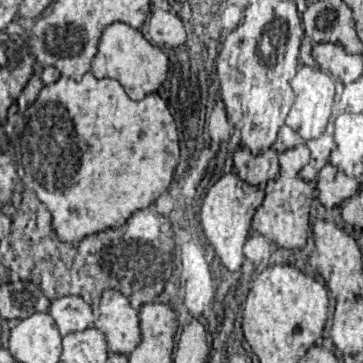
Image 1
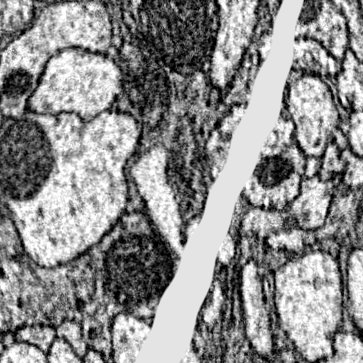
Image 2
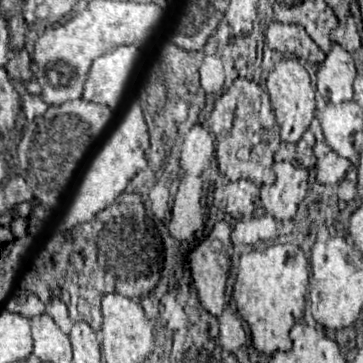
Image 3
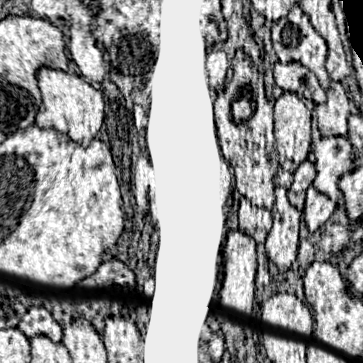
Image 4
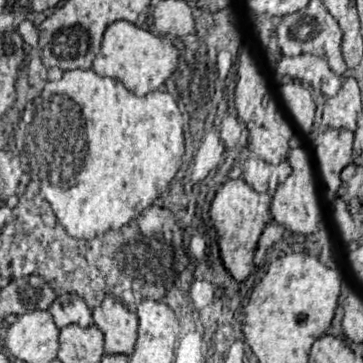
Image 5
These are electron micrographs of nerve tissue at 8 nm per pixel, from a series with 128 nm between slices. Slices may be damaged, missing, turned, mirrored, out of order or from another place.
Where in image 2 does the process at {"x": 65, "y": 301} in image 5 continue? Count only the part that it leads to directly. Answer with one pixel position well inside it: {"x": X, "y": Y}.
{"x": 70, "y": 331}

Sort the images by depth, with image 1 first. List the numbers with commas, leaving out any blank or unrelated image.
1, 5, 4, 3, 2

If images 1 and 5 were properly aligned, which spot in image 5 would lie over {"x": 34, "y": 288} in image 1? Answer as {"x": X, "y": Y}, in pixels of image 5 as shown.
{"x": 36, "y": 283}

